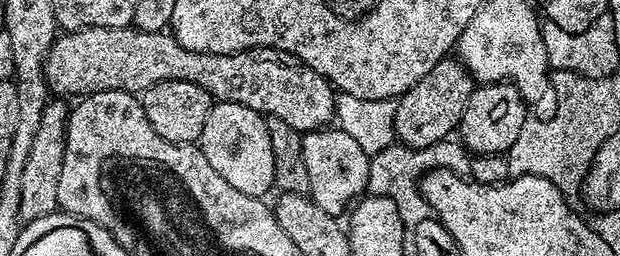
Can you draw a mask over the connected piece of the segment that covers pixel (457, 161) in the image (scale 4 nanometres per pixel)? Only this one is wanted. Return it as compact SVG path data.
M446 139L431 147L415 149L409 146L394 143L387 148L374 153L369 158L368 167L368 194L391 198L397 204L406 204L405 201L417 201L419 191L417 182L430 169L447 169L461 176L470 176L472 156L469 151L455 139Z

